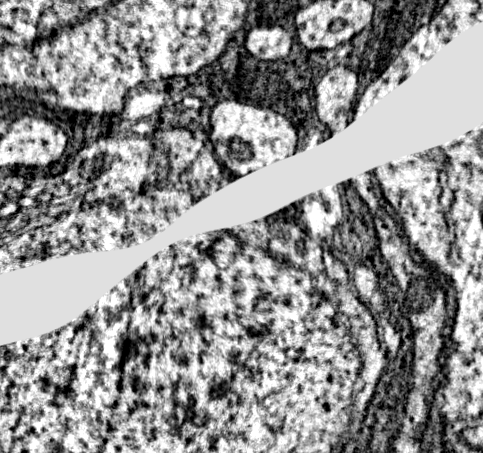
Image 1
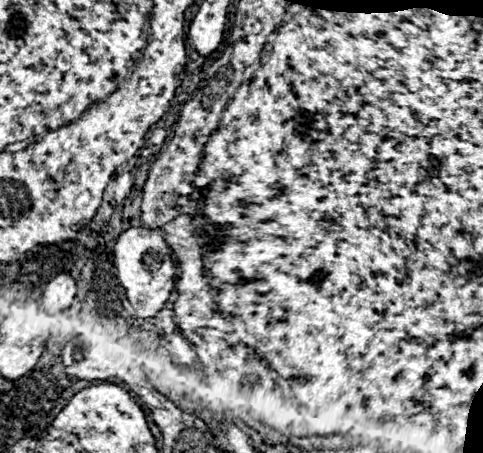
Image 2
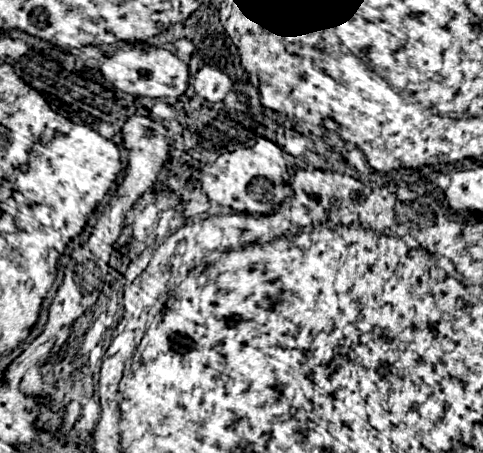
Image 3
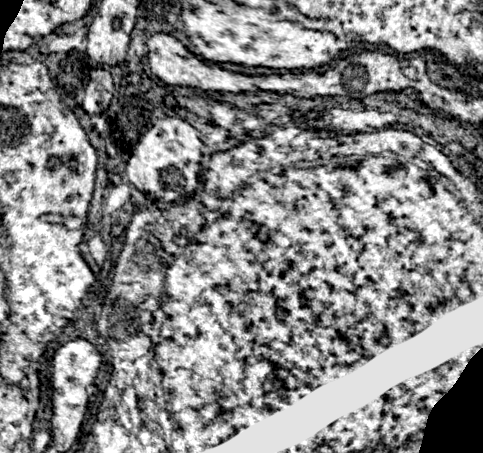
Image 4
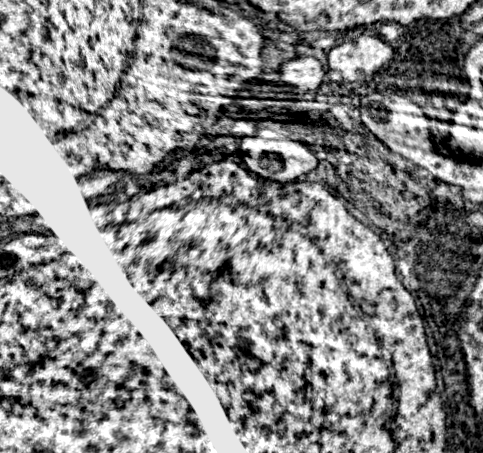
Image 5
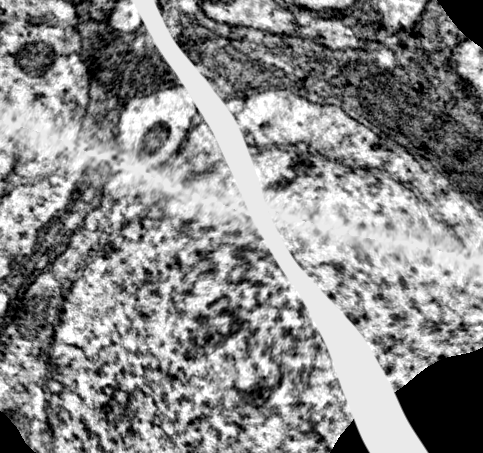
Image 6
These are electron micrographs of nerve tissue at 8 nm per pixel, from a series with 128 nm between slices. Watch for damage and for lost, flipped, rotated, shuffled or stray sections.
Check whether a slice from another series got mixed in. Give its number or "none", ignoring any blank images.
none

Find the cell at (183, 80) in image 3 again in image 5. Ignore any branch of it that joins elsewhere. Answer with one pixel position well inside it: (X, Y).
(359, 58)

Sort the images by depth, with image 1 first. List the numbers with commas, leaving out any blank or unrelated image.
1, 4, 3, 2, 6, 5

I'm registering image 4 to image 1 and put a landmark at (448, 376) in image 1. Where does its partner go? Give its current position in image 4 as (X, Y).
(434, 90)

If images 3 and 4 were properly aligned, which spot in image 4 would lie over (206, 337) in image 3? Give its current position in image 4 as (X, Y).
(327, 213)

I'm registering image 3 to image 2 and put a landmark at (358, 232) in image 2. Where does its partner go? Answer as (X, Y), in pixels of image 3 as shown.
(294, 358)

